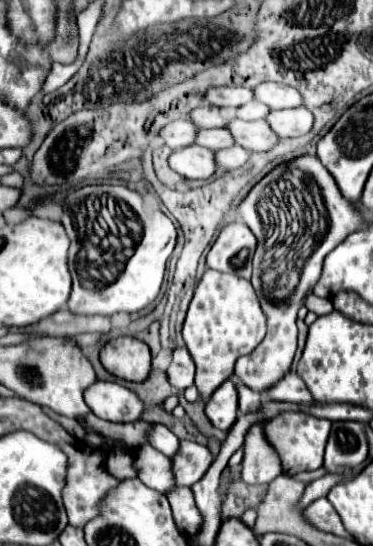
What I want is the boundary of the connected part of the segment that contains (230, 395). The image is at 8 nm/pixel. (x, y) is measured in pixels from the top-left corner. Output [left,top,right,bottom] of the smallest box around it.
[206,381,238,431]

